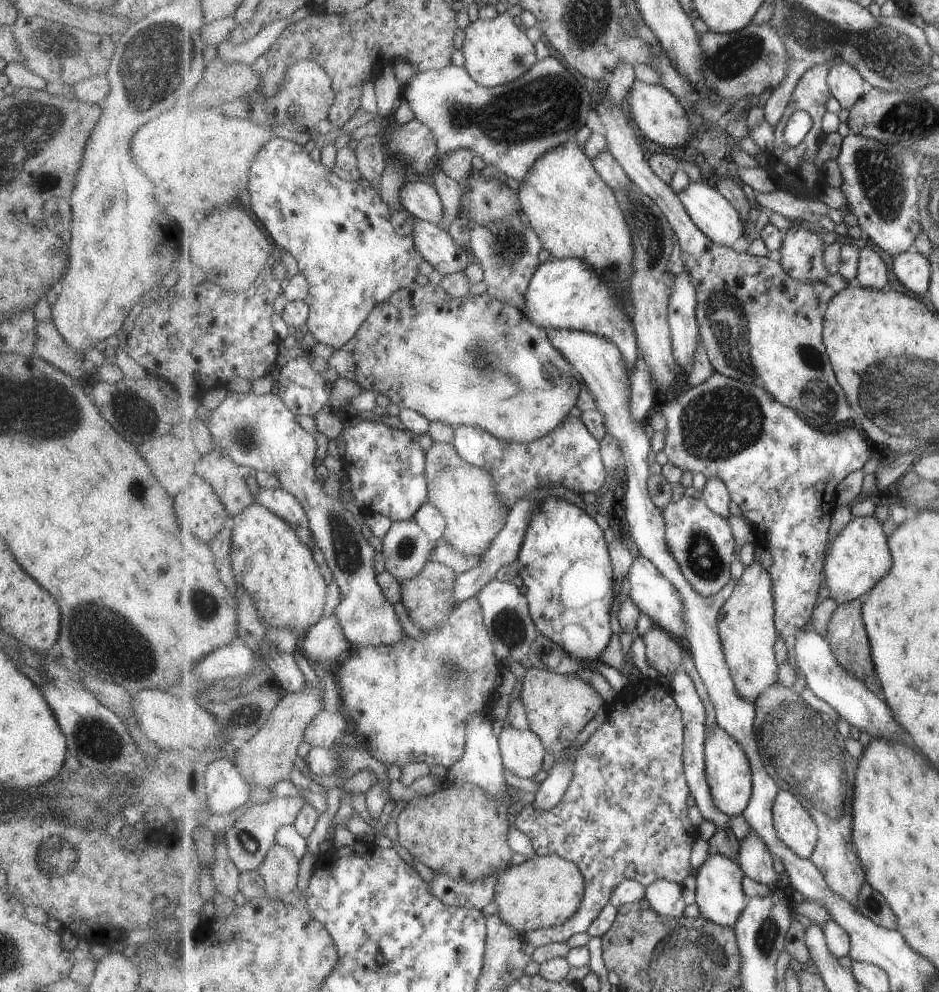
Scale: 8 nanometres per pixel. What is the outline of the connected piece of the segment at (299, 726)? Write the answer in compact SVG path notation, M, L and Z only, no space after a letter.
M308 684L301 692L285 692L283 700L279 706L272 712L271 718L267 724L246 743L239 745L235 752L235 764L241 768L241 774L245 780L249 780L251 786L259 784L263 788L275 786L281 780L289 780L291 772L295 768L295 758L297 750L303 744L304 732L308 724L316 718L325 708L319 690L315 690L311 684Z

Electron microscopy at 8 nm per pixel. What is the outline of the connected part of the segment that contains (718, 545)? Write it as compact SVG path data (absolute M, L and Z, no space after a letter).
M684 496L662 508L666 520L666 541L691 586L704 597L716 595L731 579L735 562L735 538L731 524L701 499Z

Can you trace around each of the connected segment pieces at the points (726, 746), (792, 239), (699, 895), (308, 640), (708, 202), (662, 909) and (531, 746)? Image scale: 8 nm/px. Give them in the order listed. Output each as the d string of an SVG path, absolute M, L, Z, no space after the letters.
M715 723L712 729L706 730L706 773L710 784L710 789L713 795L713 800L720 811L726 812L729 816L744 814L745 810L749 806L750 800L754 791L754 780L752 765L748 757L748 753L745 752L743 746L734 736L731 736L724 728L721 728Z
M805 226L791 227L785 234L778 259L788 272L798 281L811 280L822 286L836 289L836 293L849 286L840 274L831 274L824 263L827 243L820 234L807 230Z
M711 851L704 863L697 868L696 903L701 909L702 915L714 923L733 927L739 915L745 910L749 897L745 894L743 872L740 863L735 863L721 853Z
M336 615L323 616L303 636L300 652L305 653L309 662L316 664L328 660L334 663L345 650L351 650L353 645L349 642L344 628Z
M705 182L690 183L685 192L677 193L695 224L715 242L742 248L745 232L740 212L717 190Z
M659 879L646 887L646 897L650 900L652 908L661 915L679 918L684 915L684 910L688 905L683 891L681 884L667 879Z
M508 723L499 737L504 766L513 775L531 779L543 768L546 750L539 735L530 728L519 730Z

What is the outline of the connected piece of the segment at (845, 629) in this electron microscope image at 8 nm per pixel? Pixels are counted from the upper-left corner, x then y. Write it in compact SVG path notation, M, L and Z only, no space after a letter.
M866 592L859 598L840 605L831 619L827 638L839 664L861 680L865 680L875 670L863 616L864 604L869 597L870 592Z

